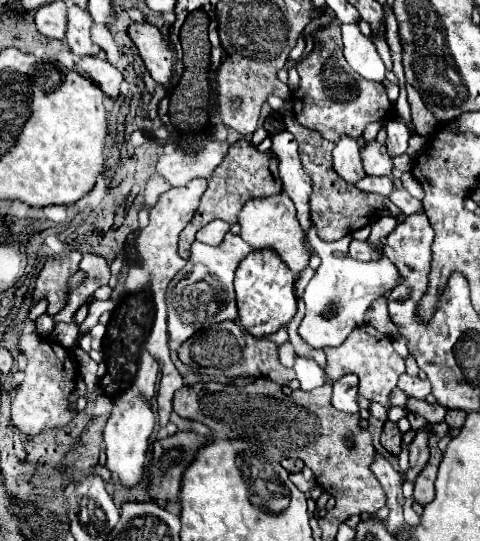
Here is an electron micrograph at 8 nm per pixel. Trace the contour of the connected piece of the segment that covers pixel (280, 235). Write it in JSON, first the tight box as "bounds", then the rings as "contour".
{"bounds":[238,192,310,274],"contour":[[[286,192],[268,196],[268,198],[250,200],[240,210],[238,224],[242,228],[242,234],[240,236],[254,250],[258,250],[258,248],[274,248],[294,274],[302,272],[308,266],[310,252],[308,252],[308,248],[304,248],[304,230],[300,228],[298,220],[296,220],[296,208],[294,208],[294,204],[292,204],[292,200],[288,198]]]}

